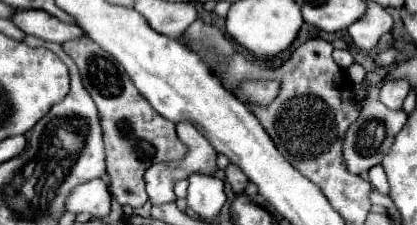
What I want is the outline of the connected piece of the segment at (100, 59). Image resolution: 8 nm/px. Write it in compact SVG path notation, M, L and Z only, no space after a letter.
M88 35L66 41L62 49L78 65L82 83L90 91L90 97L98 107L104 145L106 145L106 165L108 165L112 195L120 205L130 205L134 209L142 207L148 201L144 189L146 169L156 163L182 159L188 147L178 139L176 125L150 107L150 103L138 93L138 89L130 81L122 65L112 55L108 55L102 47L98 47Z

